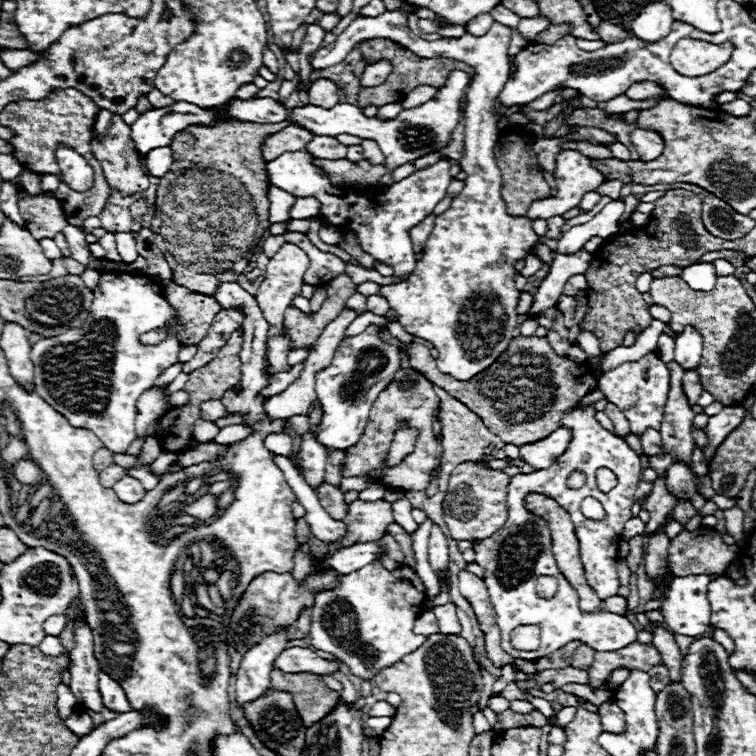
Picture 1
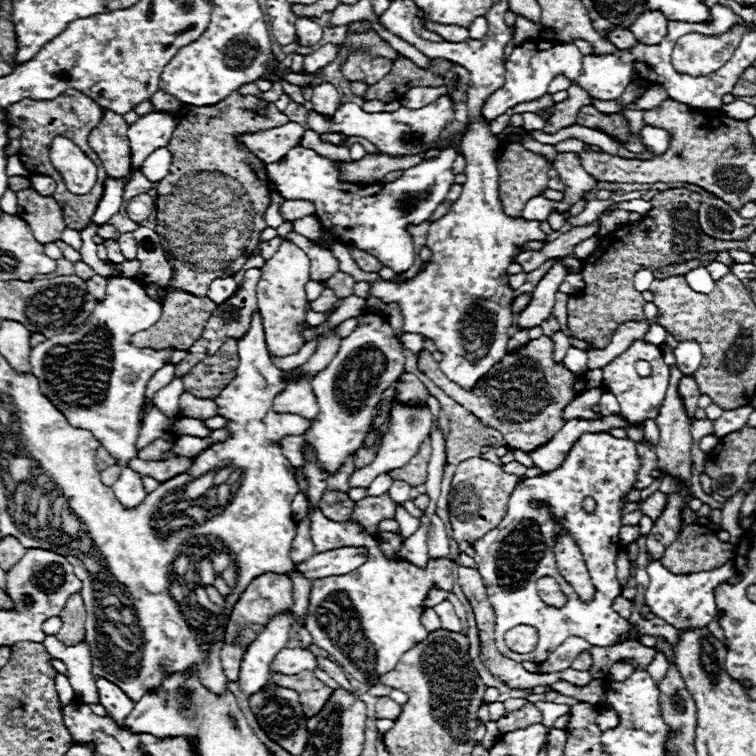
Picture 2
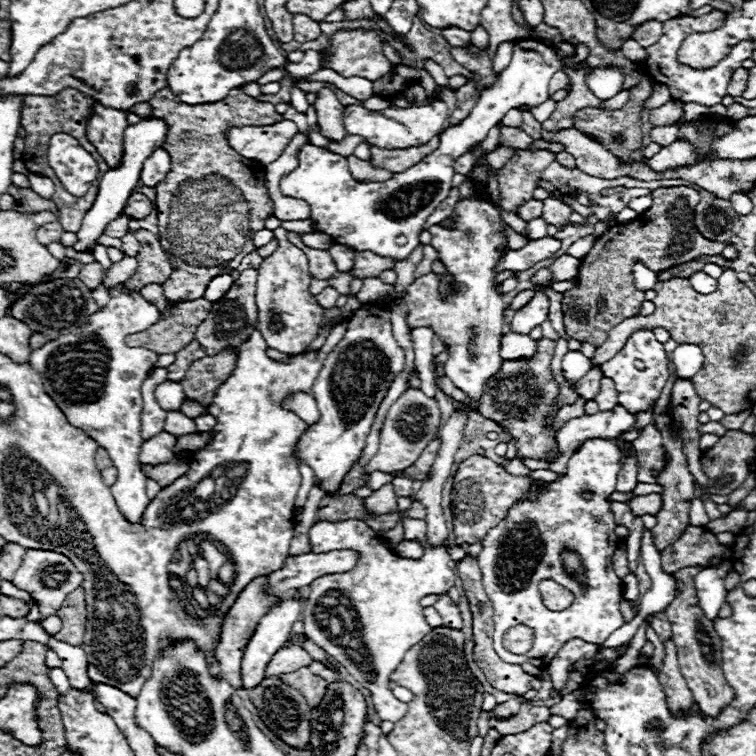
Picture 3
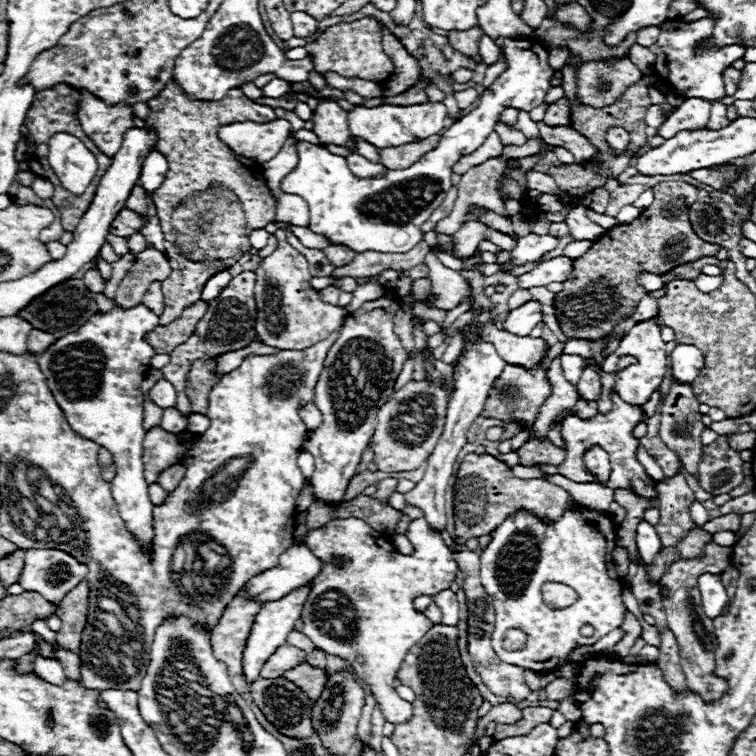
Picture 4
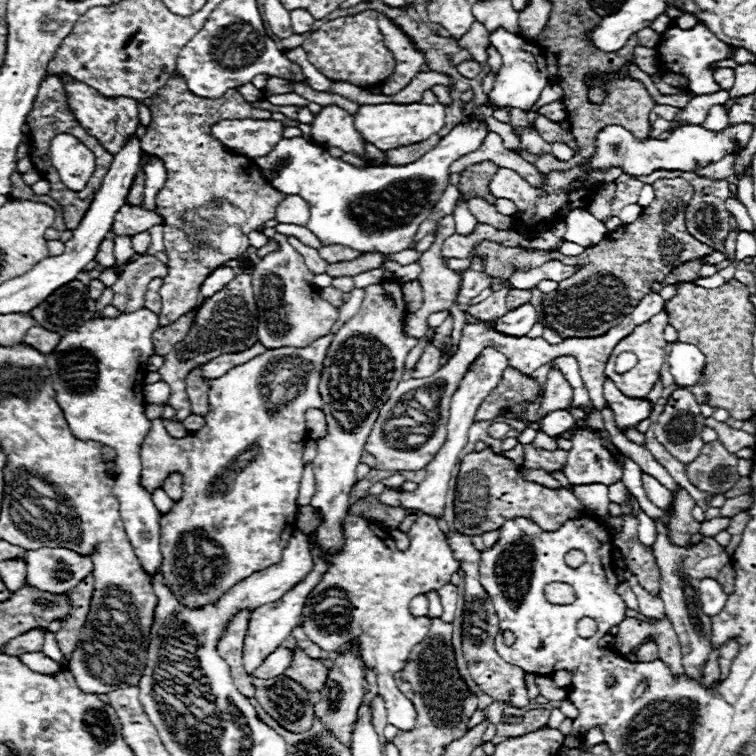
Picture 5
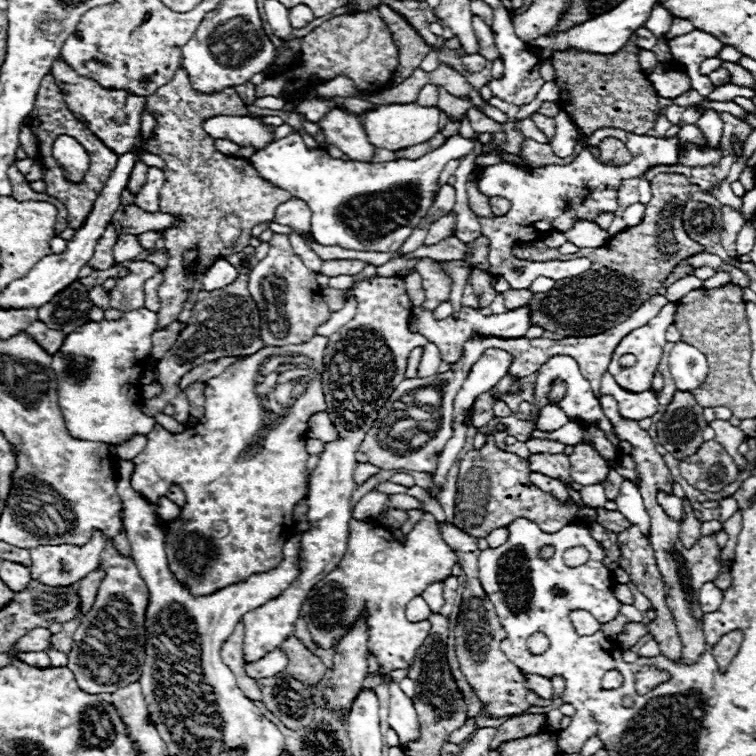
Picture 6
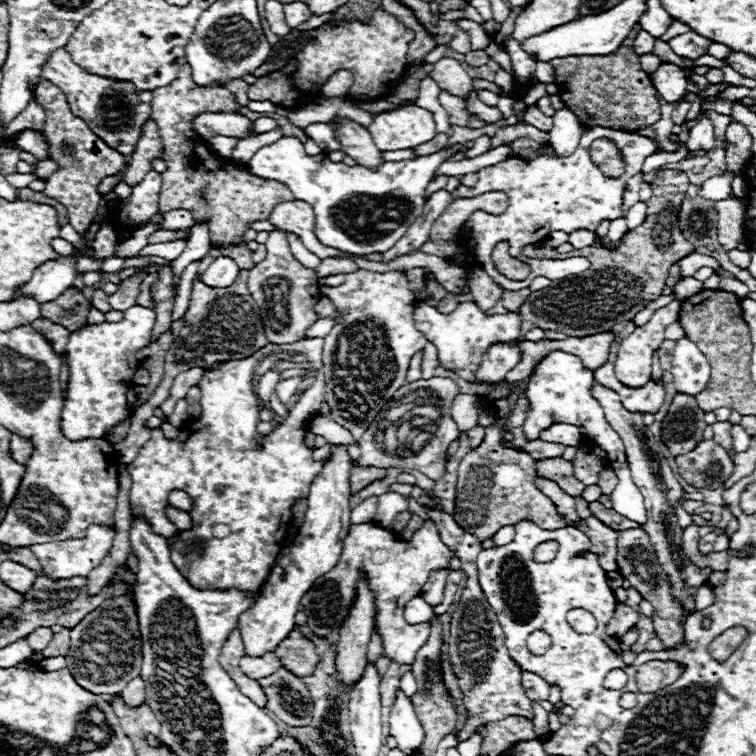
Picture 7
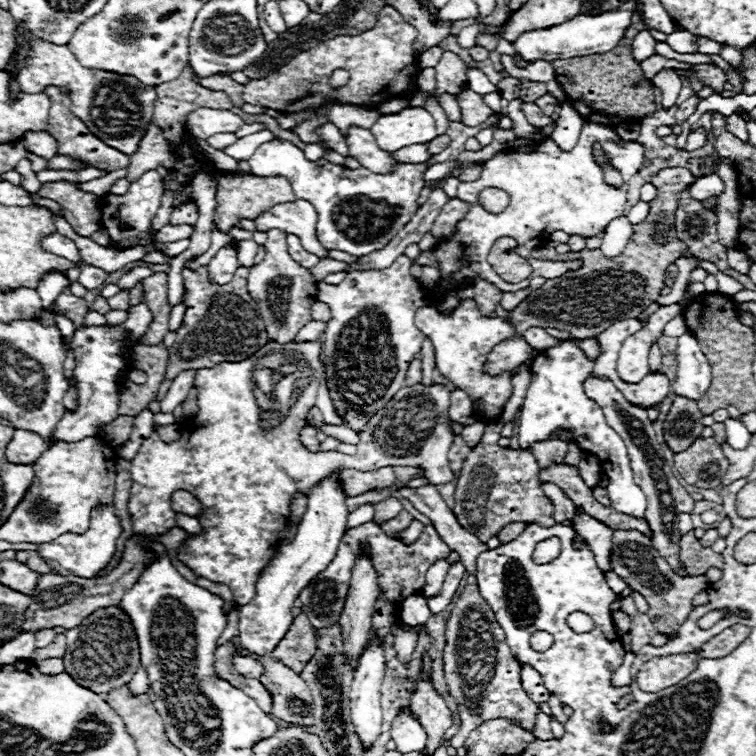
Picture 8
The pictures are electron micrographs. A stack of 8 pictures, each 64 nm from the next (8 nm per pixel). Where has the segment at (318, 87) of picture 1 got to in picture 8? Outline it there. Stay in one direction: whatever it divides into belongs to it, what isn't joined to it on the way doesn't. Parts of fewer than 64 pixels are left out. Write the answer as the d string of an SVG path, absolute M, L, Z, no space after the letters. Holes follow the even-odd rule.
M352 126L348 136L346 136L346 144L350 150L350 156L356 158L364 168L368 170L376 170L376 174L384 174L388 170L394 170L396 164L400 164L392 152L380 150L376 146L376 138L370 130L360 128L360 126Z

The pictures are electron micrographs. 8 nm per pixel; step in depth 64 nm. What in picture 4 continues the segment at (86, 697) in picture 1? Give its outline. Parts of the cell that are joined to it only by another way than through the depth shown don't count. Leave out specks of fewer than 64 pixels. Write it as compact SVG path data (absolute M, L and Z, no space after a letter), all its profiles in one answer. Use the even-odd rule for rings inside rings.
M58 648L58 660L64 666L64 672L68 678L76 678L78 676L78 666L80 666L80 656L76 652L68 652Z

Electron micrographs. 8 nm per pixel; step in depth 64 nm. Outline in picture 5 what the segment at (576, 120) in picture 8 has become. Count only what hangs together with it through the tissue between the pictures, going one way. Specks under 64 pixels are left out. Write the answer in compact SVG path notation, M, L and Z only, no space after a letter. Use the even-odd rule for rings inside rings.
M554 142L552 144L552 154L558 158L558 160L570 160L572 158L572 148L568 146L568 144L564 144L564 142Z

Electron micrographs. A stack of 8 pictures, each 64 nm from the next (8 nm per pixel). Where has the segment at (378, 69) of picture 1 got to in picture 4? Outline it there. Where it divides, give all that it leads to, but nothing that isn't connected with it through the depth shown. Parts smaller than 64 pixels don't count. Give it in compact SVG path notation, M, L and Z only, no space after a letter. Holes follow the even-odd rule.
M360 18L356 22L340 22L336 26L326 28L318 34L318 38L306 44L306 52L316 62L318 72L336 72L344 78L362 78L370 82L382 82L394 72L394 64L390 56L382 50L380 28L374 18Z

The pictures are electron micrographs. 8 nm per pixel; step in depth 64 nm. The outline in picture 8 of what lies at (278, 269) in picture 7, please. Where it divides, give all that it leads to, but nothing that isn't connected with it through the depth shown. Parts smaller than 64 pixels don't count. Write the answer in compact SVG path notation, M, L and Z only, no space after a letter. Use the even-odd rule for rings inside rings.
M268 230L268 240L264 244L266 248L266 258L252 266L248 272L248 292L256 300L260 314L266 322L268 338L286 344L292 342L294 334L312 320L310 316L310 306L316 300L316 280L312 278L308 268L302 268L298 262L294 262L288 256L286 248L286 232L282 230ZM314 280L314 282L312 282Z

